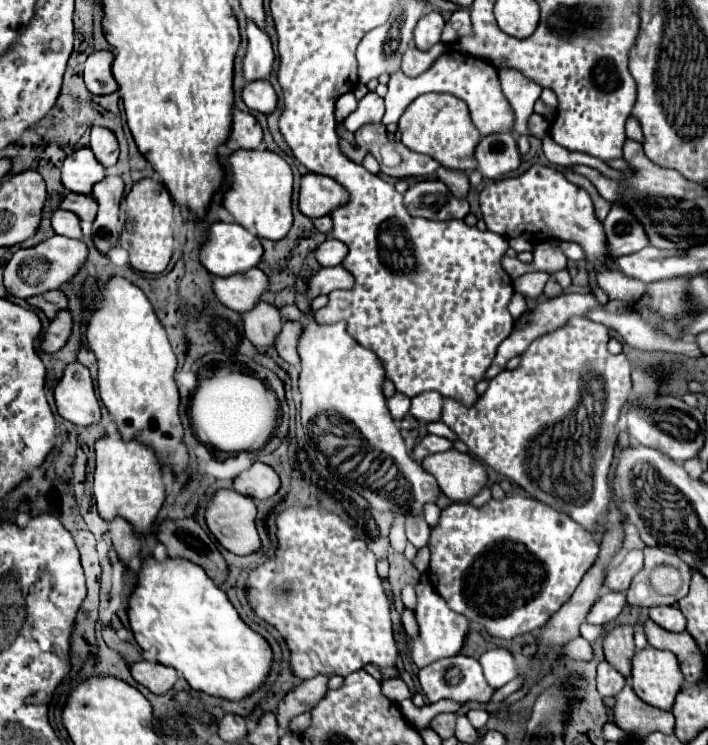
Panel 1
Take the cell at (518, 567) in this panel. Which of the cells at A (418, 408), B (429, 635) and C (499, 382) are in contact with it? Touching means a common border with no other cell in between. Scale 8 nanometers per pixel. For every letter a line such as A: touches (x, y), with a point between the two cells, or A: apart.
A: apart
B: touches (448, 604)
C: touches (558, 510)

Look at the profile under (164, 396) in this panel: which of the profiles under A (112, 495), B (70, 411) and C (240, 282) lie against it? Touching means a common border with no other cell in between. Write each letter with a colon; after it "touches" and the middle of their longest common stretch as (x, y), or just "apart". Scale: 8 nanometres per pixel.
A: touches (140, 442)
B: touches (97, 395)
C: apart

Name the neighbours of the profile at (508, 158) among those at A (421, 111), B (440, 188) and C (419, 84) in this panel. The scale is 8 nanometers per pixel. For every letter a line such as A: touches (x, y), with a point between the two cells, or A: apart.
A: touches (474, 153)
B: apart
C: touches (497, 132)

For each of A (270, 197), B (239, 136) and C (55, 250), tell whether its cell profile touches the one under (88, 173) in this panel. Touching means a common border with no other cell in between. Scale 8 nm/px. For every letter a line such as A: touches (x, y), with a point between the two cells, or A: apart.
A: apart
B: apart
C: apart

